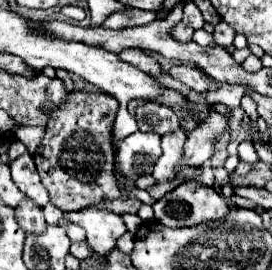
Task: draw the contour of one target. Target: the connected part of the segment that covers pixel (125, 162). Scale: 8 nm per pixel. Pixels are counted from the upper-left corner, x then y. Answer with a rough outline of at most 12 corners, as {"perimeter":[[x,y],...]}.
{"perimeter":[[136,131],[120,141],[116,161],[136,181],[162,155],[160,135]]}

